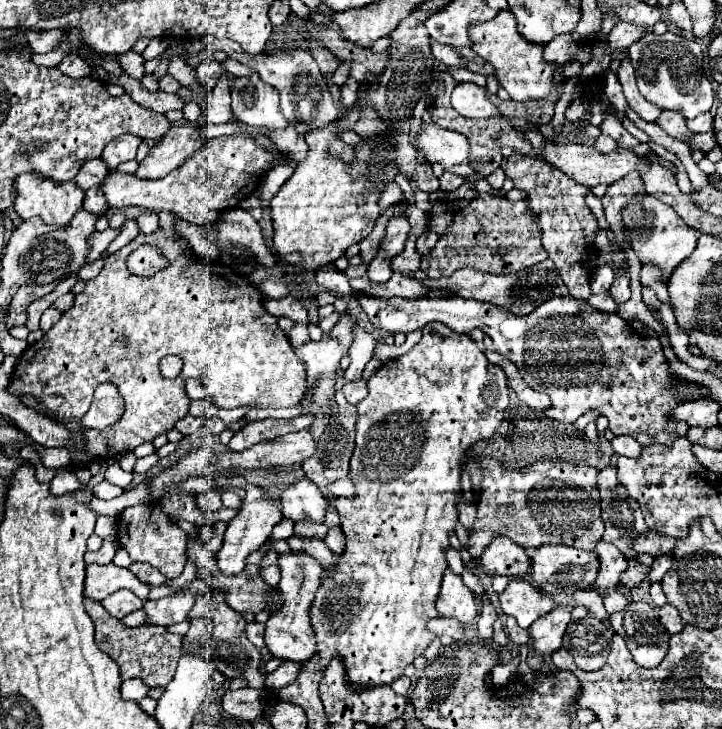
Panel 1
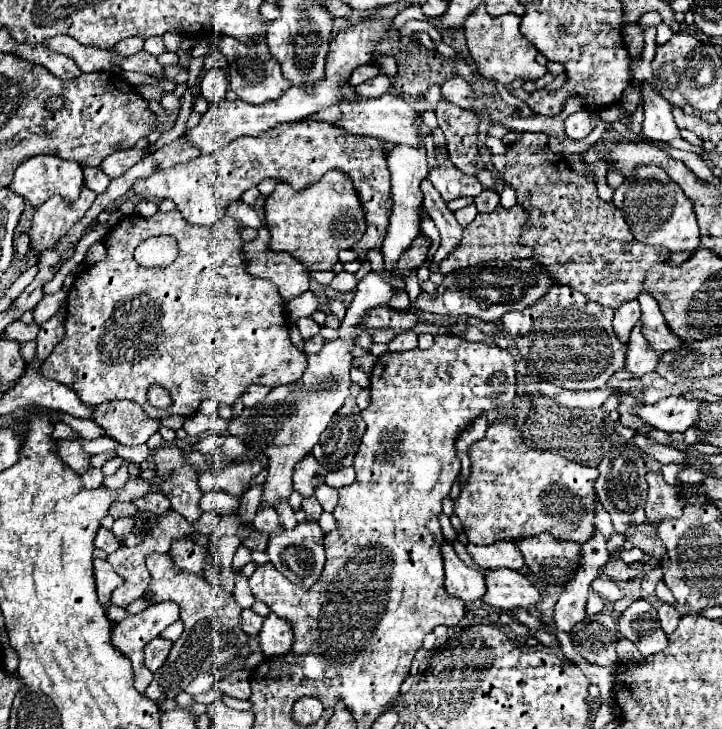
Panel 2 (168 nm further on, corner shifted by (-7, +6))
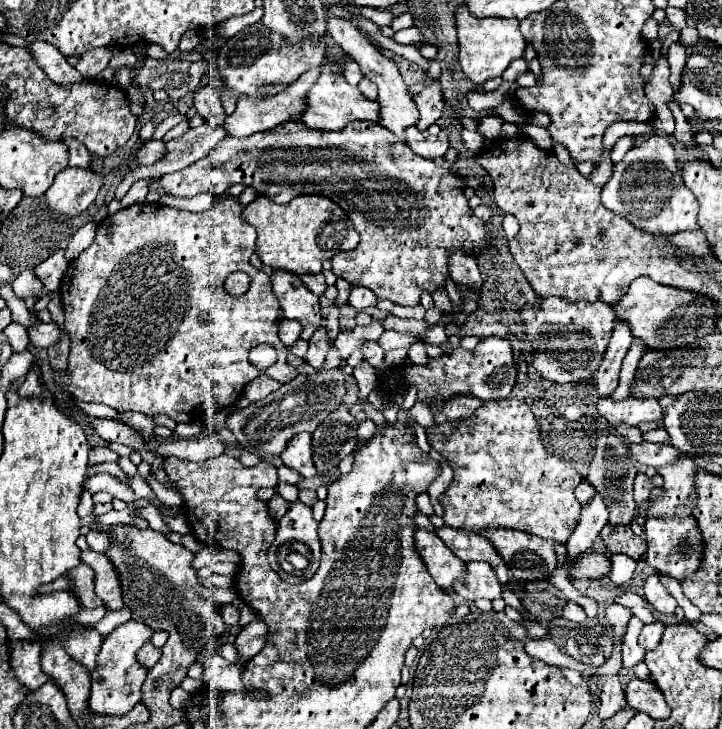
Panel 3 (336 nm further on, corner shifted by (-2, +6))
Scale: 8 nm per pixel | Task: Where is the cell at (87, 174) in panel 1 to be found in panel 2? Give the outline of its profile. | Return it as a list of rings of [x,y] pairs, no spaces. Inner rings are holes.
[[[122,149],[122,151],[116,151],[112,155],[108,155],[102,163],[100,163],[100,169],[110,177],[110,179],[116,179],[120,177],[122,173],[126,173],[136,161],[140,161],[144,155],[144,149]]]

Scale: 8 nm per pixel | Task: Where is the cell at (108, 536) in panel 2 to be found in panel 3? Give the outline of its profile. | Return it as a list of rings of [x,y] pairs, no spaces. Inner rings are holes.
[[[89,531],[89,533],[87,533],[87,543],[89,543],[89,549],[103,553],[103,551],[107,549],[107,545],[109,545],[109,539],[107,539],[103,533]]]

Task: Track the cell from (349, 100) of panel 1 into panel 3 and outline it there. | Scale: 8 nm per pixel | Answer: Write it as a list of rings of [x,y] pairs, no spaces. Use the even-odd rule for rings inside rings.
[[[363,77],[363,79],[361,79],[361,83],[359,83],[359,91],[361,91],[361,95],[363,95],[365,99],[371,99],[371,101],[375,101],[375,99],[377,99],[375,83],[373,83],[373,81],[369,81],[367,77]]]

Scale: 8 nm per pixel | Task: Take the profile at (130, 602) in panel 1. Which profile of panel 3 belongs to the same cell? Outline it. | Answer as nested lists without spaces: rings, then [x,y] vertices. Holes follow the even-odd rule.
[[[81,551],[81,561],[89,565],[95,571],[95,593],[107,603],[107,609],[119,611],[123,609],[121,589],[119,589],[119,575],[115,573],[115,567],[103,553],[95,551]]]

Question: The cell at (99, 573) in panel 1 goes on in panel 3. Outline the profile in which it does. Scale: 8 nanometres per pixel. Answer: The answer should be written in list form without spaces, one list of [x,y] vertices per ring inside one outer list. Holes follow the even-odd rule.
[[[77,565],[75,569],[67,571],[65,575],[61,575],[59,579],[55,579],[53,583],[47,583],[47,585],[41,585],[39,593],[45,595],[45,593],[53,593],[53,591],[71,591],[79,605],[83,607],[101,607],[103,601],[95,595],[93,591],[93,573],[91,573],[91,567],[89,565]]]

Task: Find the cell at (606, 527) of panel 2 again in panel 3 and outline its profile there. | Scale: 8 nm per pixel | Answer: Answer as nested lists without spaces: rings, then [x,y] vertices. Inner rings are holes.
[[[583,479],[579,485],[577,485],[577,489],[575,489],[575,495],[577,495],[577,501],[581,503],[581,505],[585,505],[587,501],[591,501],[591,497],[595,495],[595,489]]]

